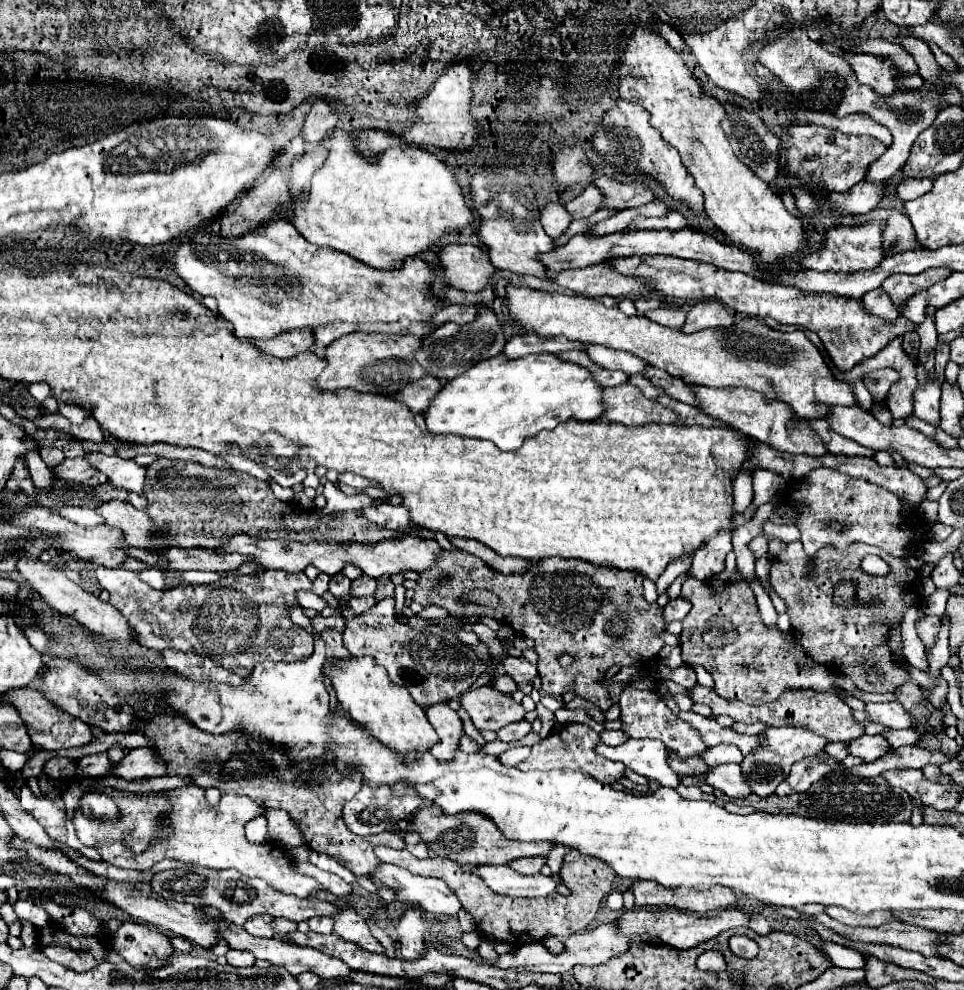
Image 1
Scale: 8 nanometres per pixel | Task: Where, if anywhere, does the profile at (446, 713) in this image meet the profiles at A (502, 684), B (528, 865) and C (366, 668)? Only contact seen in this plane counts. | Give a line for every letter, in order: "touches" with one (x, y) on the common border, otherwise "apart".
A: apart
B: apart
C: touches (432, 728)

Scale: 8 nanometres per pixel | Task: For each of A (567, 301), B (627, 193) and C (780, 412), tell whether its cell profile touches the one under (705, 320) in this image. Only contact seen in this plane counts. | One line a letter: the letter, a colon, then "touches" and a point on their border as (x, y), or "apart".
A: touches (710, 327)
B: apart
C: apart

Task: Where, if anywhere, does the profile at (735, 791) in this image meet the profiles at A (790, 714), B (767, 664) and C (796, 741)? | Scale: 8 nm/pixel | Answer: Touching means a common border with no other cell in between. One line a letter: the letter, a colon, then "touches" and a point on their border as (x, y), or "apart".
A: apart
B: apart
C: touches (745, 779)

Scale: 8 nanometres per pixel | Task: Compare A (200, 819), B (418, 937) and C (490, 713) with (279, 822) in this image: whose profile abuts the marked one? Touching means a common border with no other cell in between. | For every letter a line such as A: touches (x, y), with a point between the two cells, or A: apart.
A: touches (279, 846)
B: apart
C: apart

